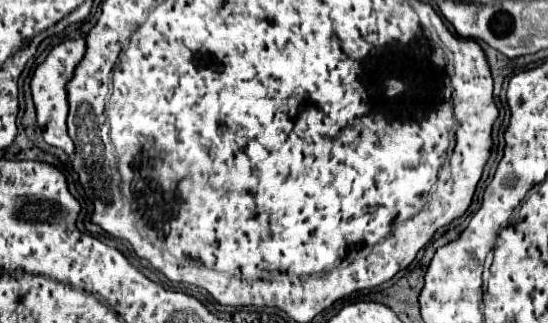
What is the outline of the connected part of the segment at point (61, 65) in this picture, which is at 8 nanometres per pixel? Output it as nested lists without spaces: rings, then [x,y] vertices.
[[[66,40],[58,46],[52,48],[52,52],[48,54],[48,58],[36,68],[32,82],[30,82],[30,90],[32,90],[32,98],[34,98],[34,106],[36,106],[36,114],[38,114],[38,124],[42,128],[42,136],[48,144],[66,150],[68,154],[74,152],[74,144],[68,136],[66,130],[66,116],[68,116],[68,92],[66,92],[66,84],[72,80],[72,74],[80,62],[80,58],[84,58],[84,50],[86,50],[86,40]]]

